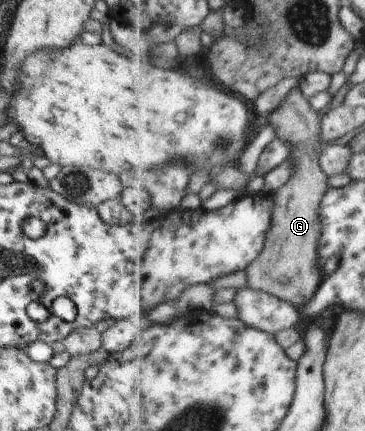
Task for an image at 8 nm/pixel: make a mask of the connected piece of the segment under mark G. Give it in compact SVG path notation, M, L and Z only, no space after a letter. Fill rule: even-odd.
M300 87L294 88L286 96L286 100L270 116L267 116L269 124L277 133L277 138L282 138L292 144L291 160L294 174L283 187L273 192L277 202L274 204L273 210L273 227L270 228L269 235L266 236L265 248L262 250L261 256L258 256L258 259L245 270L249 288L264 291L280 300L290 302L298 310L302 310L304 305L314 299L321 288L320 282L322 282L322 274L318 268L318 260L320 260L318 246L320 246L320 238L322 238L320 236L322 234L320 204L329 188L328 176L324 174L324 170L318 164L318 158L321 155L320 140L323 116L318 110L312 108L310 101L306 100L304 94L300 92Z

